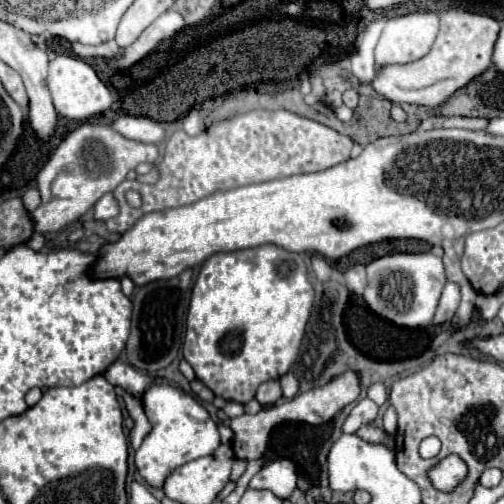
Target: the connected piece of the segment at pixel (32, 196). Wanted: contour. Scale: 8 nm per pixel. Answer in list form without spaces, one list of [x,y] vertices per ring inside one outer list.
[[[30,188],[30,190],[26,190],[26,194],[22,196],[22,200],[24,200],[24,206],[26,206],[26,210],[28,210],[28,212],[36,210],[36,208],[38,208],[38,204],[42,202],[42,198],[40,198],[40,192],[38,192],[36,188]]]

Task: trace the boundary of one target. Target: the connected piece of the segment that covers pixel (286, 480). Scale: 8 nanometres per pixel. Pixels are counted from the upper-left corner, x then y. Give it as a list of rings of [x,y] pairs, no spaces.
[[[278,458],[266,464],[252,480],[250,488],[254,490],[270,490],[274,496],[288,500],[290,494],[298,486],[298,470],[296,464],[288,458]]]

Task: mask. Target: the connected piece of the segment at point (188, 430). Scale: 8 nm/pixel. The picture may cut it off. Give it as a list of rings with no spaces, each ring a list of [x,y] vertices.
[[[152,384],[142,396],[142,404],[152,430],[136,450],[136,468],[152,488],[162,488],[164,478],[172,470],[200,456],[208,456],[220,446],[216,422],[210,418],[208,410],[182,388],[170,384]]]

